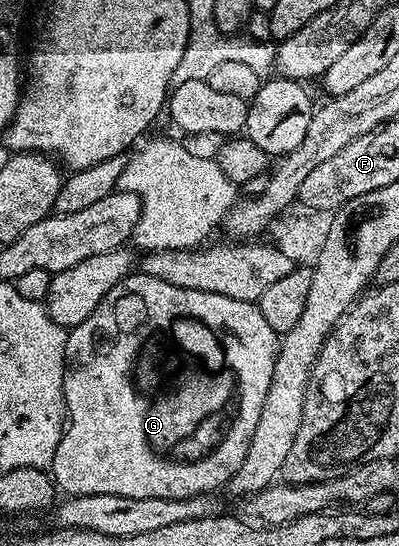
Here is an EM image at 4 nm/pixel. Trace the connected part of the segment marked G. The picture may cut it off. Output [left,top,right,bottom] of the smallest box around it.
[49,271,280,500]

